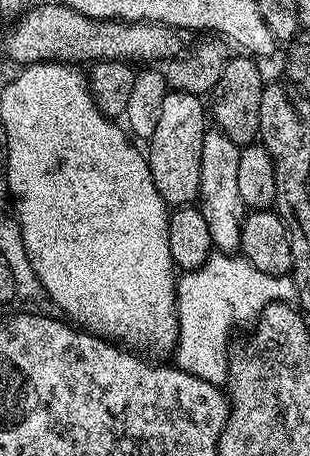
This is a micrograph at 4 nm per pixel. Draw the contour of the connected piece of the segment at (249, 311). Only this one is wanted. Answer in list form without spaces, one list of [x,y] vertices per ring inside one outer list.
[[[214,252],[206,262],[194,270],[186,270],[177,278],[177,344],[175,365],[191,376],[199,376],[208,382],[220,383],[229,377],[229,337],[236,326],[252,323],[273,302],[288,303],[291,294],[284,277],[259,272],[244,256]]]

